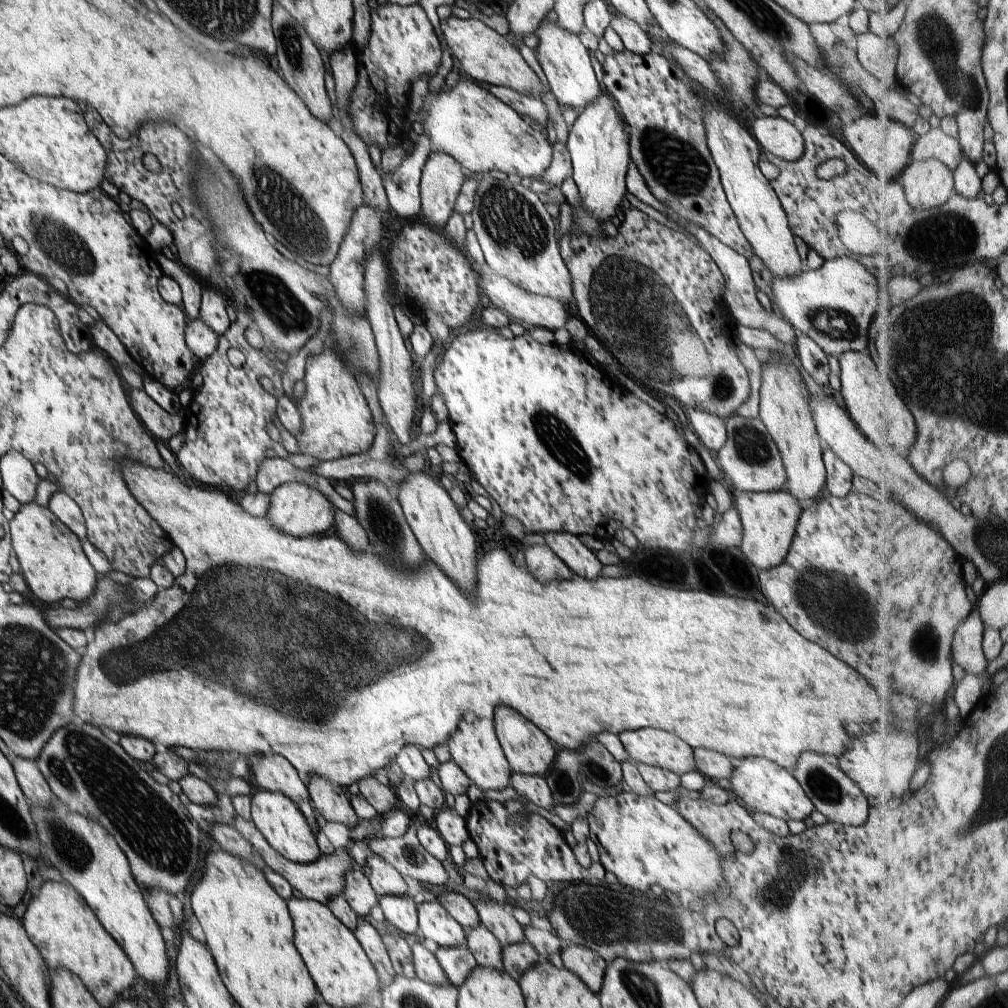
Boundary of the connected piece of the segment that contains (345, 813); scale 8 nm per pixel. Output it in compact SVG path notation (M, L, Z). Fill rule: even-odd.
M312 775L307 782L307 789L314 808L335 826L345 824L349 828L358 822L357 814L350 804L347 787L327 778Z

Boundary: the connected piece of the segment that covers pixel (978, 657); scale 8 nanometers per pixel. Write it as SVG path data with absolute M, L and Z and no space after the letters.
M978 603L971 615L963 619L955 636L954 656L966 672L981 673L990 666L985 649L986 622Z

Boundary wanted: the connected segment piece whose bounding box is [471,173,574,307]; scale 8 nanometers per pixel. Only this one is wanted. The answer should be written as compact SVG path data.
M484 173L478 182L471 215L476 239L487 262L486 268L508 278L510 282L528 292L555 298L566 306L573 307L572 277L560 254L556 220L550 216L536 193L522 184L512 184L493 178L490 173Z

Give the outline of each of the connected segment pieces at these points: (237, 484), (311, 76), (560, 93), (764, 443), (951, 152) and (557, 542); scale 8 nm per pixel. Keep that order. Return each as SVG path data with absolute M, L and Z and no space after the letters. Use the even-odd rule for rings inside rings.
M236 309L236 322L227 324L224 333L219 336L216 352L205 361L199 364L196 372L202 376L204 382L198 389L194 389L194 394L188 411L184 419L184 444L178 452L177 461L183 471L188 474L194 483L205 487L214 487L220 490L242 492L247 490L250 482L256 481L259 466L268 458L278 457L274 451L274 441L268 435L268 426L274 422L276 415L276 404L278 398L285 394L282 388L281 374L274 361L271 361L264 352L253 348L246 341L244 331L248 327L253 327L250 312ZM238 348L244 354L246 362L240 368L234 367L228 359L228 350ZM267 377L273 383L274 393L270 393L260 384L260 378Z
M274 2L274 12L272 12L272 29L276 39L277 51L276 58L282 70L282 78L286 84L296 92L298 98L304 102L304 106L326 124L334 116L332 103L326 90L324 76L324 62L322 56L306 30L296 22L288 10L284 10L278 2Z
M542 21L535 32L535 35L538 36L535 56L546 75L551 92L559 104L567 104L574 107L575 110L582 110L602 94L600 82L590 63L589 50L580 42L578 36L560 28L557 22L548 21Z
M730 415L726 418L727 441L717 451L720 470L732 481L736 494L758 491L782 490L787 481L787 472L779 448L770 436L760 417L742 417Z
M942 126L930 129L921 137L916 146L917 161L926 161L938 158L946 162L954 171L966 160L967 153L960 138L950 136Z
M560 532L543 535L547 545L568 565L576 576L594 580L603 574L603 565L595 552L588 549L577 536Z

